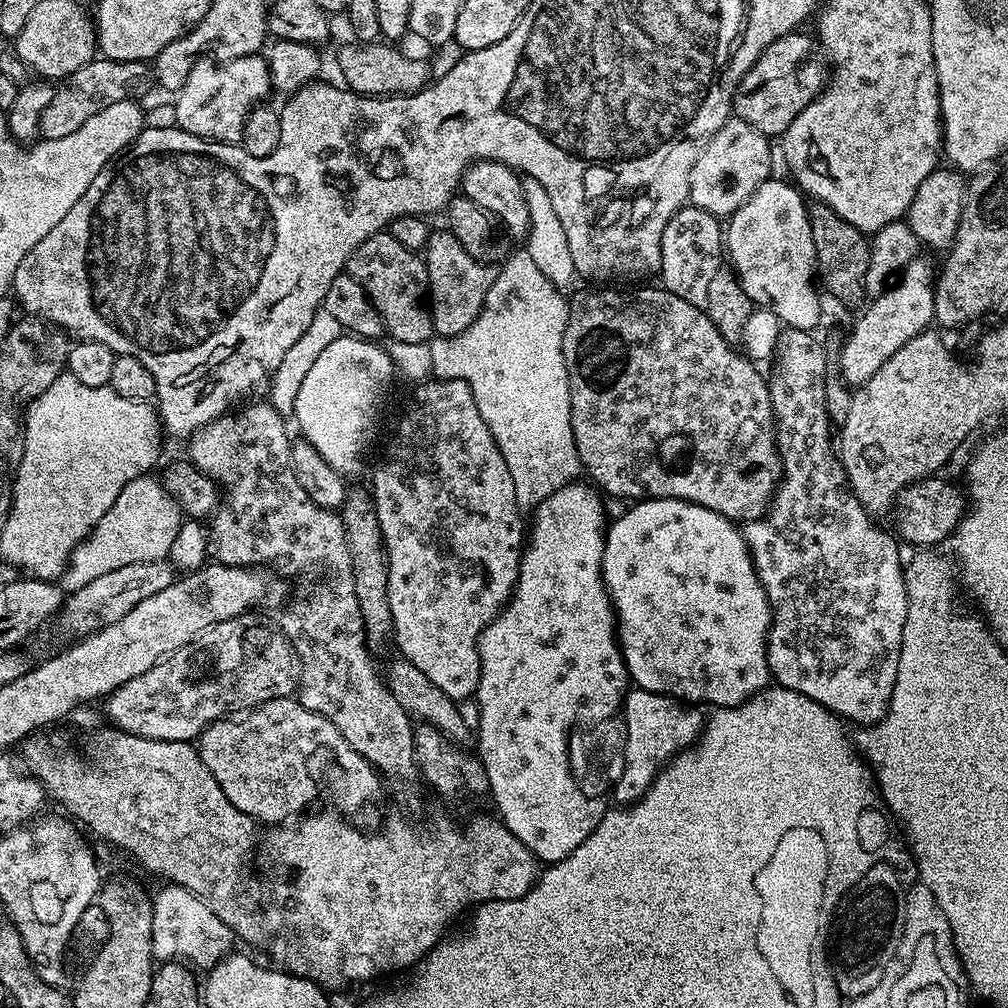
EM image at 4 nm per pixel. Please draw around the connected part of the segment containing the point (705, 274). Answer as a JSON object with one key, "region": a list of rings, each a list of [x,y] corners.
{"region":[[[691,206],[677,210],[670,222],[666,222],[666,230],[662,230],[662,262],[658,276],[664,279],[661,280],[663,287],[678,294],[678,298],[690,302],[690,306],[704,309],[710,282],[722,267],[722,249],[725,244],[726,236],[717,217]]]}

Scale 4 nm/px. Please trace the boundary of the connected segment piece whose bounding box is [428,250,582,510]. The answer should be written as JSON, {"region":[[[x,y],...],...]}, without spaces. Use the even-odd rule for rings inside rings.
{"region":[[[527,251],[516,252],[504,265],[499,265],[494,286],[484,299],[478,318],[457,336],[433,335],[428,349],[432,376],[438,380],[465,380],[474,394],[478,414],[490,430],[510,478],[514,478],[514,494],[521,509],[535,510],[548,496],[566,487],[581,475],[582,465],[572,433],[570,414],[570,382],[562,354],[562,338],[568,321],[569,301],[538,270]]]}

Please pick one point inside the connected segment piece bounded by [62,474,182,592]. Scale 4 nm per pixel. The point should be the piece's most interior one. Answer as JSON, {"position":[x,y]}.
{"position":[141,526]}

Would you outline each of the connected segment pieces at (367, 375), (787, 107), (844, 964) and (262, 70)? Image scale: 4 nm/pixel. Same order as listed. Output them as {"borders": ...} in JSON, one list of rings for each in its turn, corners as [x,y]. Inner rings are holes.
{"borders":[[[[342,334],[306,370],[306,378],[302,378],[302,386],[298,386],[298,398],[294,402],[294,419],[300,427],[299,435],[307,440],[326,462],[340,476],[351,478],[364,468],[364,451],[372,440],[372,431],[376,428],[376,419],[380,416],[380,403],[388,392],[388,383],[394,377],[392,359],[387,350],[379,343],[371,340],[361,340],[359,336]]],[[[800,30],[788,32],[782,38],[770,42],[770,46],[766,46],[764,53],[754,62],[754,66],[750,66],[750,70],[746,70],[746,74],[736,87],[736,93],[732,95],[732,111],[735,119],[754,126],[754,130],[758,130],[763,136],[783,137],[790,122],[794,122],[794,118],[798,118],[798,114],[802,114],[802,110],[806,110],[806,106],[810,106],[810,102],[816,100],[825,86],[825,61],[818,55],[813,37],[811,35],[803,36],[802,33],[803,31]]],[[[881,862],[866,870],[856,885],[840,897],[840,904],[832,914],[827,949],[828,967],[841,997],[861,996],[882,982],[886,966],[896,957],[896,947],[904,933],[905,891],[905,885],[900,885],[899,874],[888,862]]],[[[263,55],[243,56],[223,62],[201,58],[190,70],[179,92],[175,93],[175,127],[207,140],[240,144],[244,139],[246,118],[252,113],[252,109],[263,101],[260,99],[272,91],[272,75],[268,72],[268,62]]]]}

